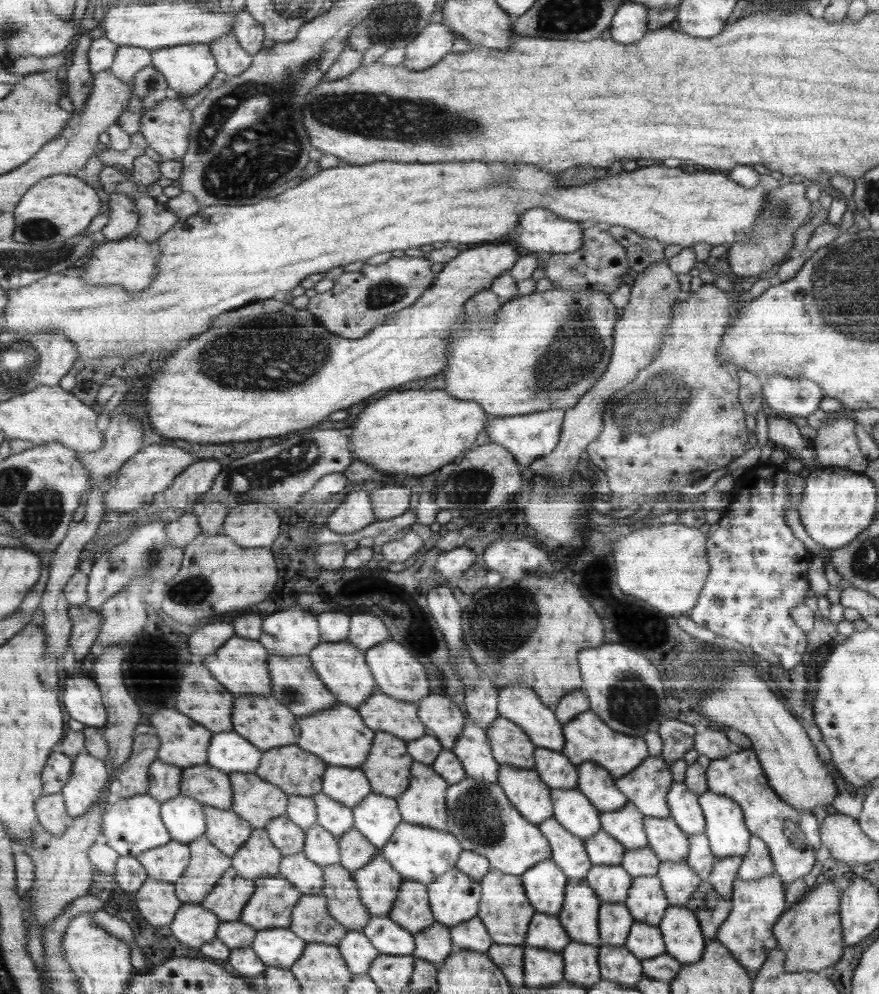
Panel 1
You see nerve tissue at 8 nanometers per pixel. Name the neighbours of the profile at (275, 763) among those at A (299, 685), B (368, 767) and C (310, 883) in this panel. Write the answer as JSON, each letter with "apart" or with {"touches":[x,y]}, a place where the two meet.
{"A":"apart","B":"apart","C":"apart"}

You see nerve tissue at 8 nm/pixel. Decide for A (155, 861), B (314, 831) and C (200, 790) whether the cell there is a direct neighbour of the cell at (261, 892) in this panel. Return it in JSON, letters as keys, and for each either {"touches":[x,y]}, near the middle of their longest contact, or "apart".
{"A":"apart","B":"apart","C":"apart"}

